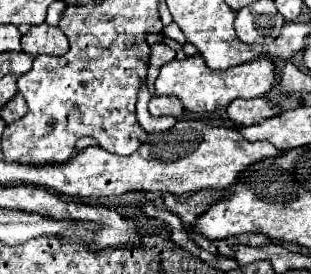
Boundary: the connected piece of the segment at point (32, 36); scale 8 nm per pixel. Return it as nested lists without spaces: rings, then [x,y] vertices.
[[[42,23],[22,35],[22,51],[30,55],[64,55],[68,51],[68,37],[58,27]]]

